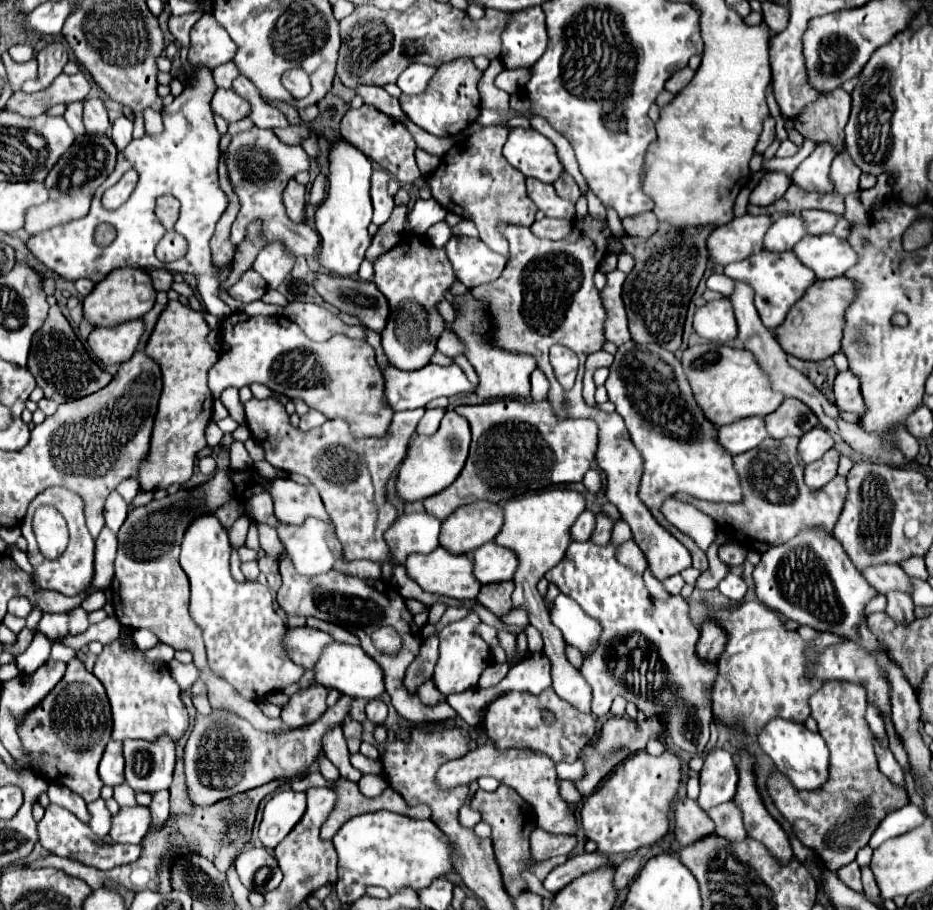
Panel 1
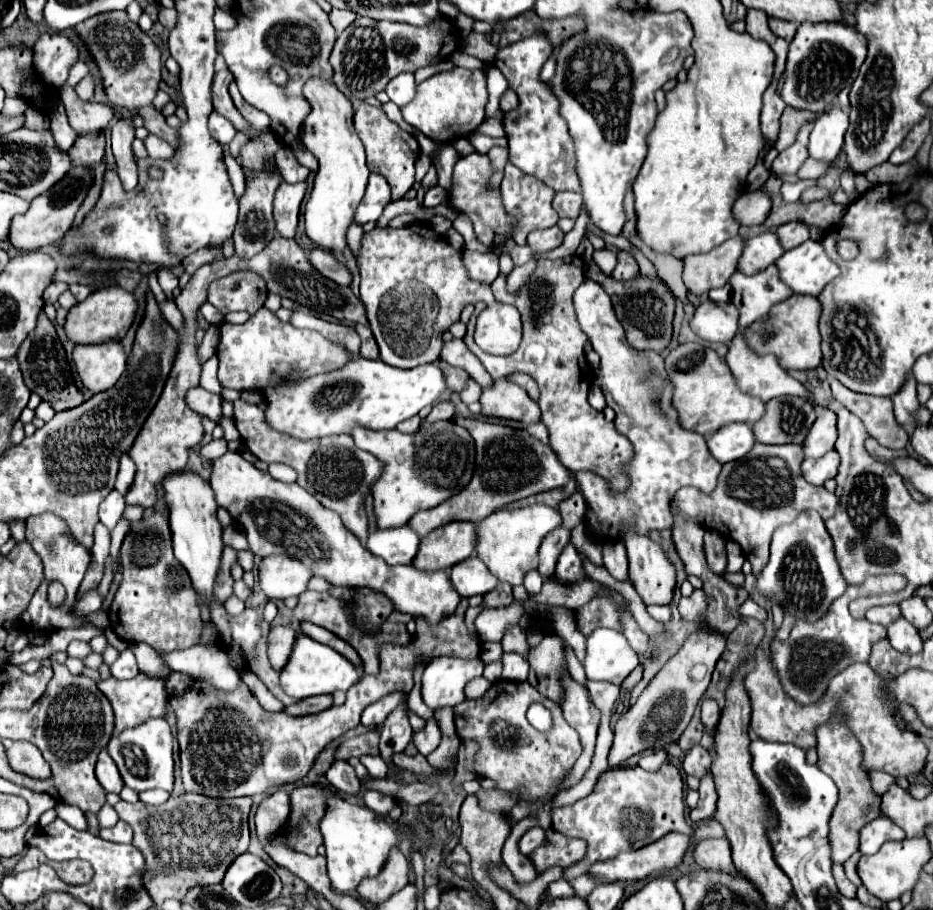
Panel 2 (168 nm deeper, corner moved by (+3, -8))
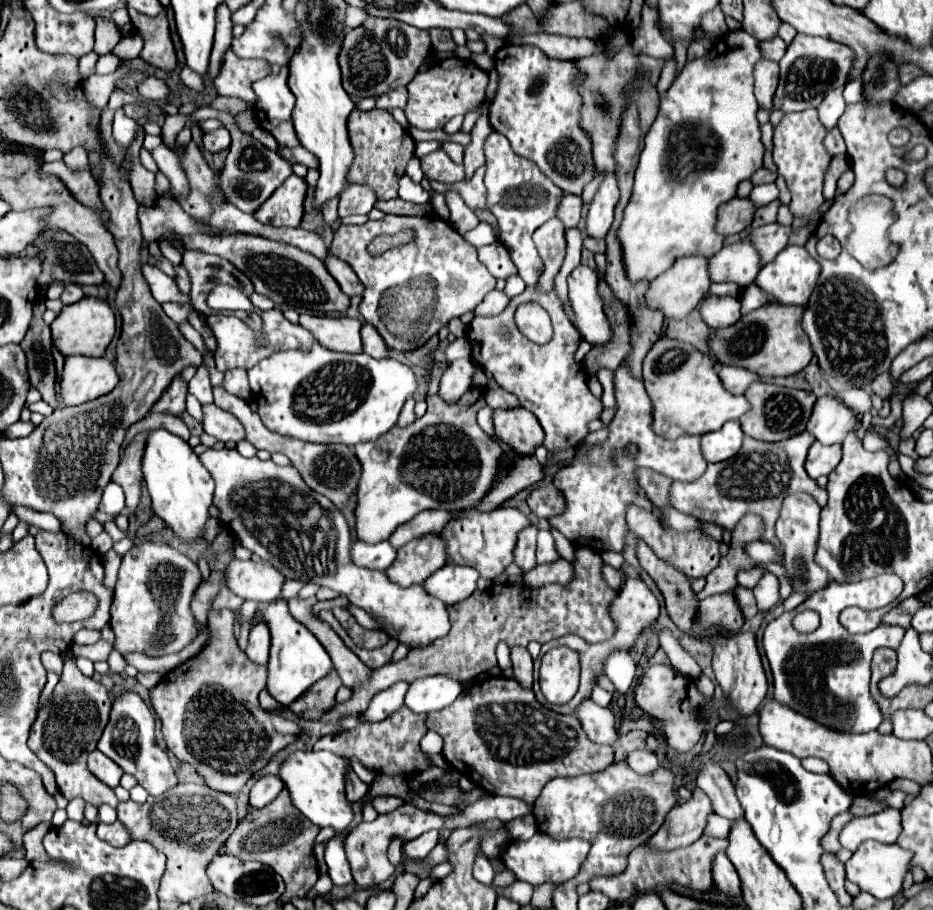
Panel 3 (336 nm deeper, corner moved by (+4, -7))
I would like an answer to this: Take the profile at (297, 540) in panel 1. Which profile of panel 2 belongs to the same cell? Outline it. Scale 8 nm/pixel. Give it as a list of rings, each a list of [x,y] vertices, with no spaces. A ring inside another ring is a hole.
[[[278,553],[262,559],[258,577],[262,591],[270,599],[286,599],[304,593],[314,573],[300,559],[290,557],[288,553]]]

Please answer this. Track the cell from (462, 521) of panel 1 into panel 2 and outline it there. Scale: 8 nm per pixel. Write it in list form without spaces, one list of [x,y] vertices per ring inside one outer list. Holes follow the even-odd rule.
[[[454,521],[442,525],[424,537],[414,565],[420,565],[420,569],[450,569],[472,557],[476,543],[476,523]]]

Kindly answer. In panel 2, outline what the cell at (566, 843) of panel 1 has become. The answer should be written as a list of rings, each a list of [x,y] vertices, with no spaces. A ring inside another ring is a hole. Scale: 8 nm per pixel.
[[[530,829],[530,831],[526,831],[526,833],[522,835],[520,843],[518,843],[520,853],[526,855],[526,857],[530,857],[530,853],[534,853],[538,847],[542,847],[542,845],[548,843],[544,837],[546,837],[546,835],[544,835],[542,829]]]

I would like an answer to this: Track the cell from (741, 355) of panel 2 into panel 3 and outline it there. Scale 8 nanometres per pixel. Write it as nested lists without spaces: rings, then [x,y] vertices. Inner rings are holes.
[[[721,366],[719,368],[719,380],[723,382],[723,386],[731,392],[731,394],[743,394],[751,382],[759,380],[759,376],[755,376],[753,372],[747,372],[743,368],[735,368],[735,366]]]

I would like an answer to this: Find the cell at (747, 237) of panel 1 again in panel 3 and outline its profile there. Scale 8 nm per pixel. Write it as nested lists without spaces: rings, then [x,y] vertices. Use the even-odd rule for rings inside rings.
[[[689,256],[679,258],[667,272],[657,276],[645,294],[647,306],[653,310],[659,310],[667,320],[681,320],[689,312],[697,308],[697,304],[707,296],[707,290],[711,286],[711,280],[707,276],[707,258],[705,256]]]

